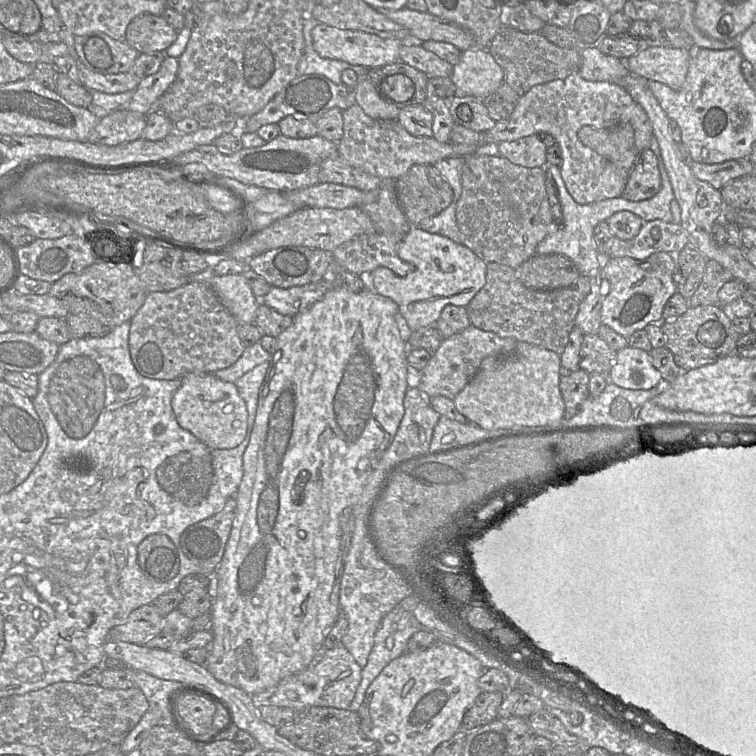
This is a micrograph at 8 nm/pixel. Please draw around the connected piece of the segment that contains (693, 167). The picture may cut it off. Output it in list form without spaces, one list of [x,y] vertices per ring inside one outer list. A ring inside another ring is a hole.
[[[740,158],[717,164],[703,164],[693,161],[689,168],[696,178],[720,190],[736,178],[752,175],[754,165],[748,158]]]

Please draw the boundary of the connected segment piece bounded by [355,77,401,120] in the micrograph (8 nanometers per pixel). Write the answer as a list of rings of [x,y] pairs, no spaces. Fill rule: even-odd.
[[[368,77],[361,78],[355,86],[355,100],[365,114],[377,120],[397,120],[401,110],[382,98]]]

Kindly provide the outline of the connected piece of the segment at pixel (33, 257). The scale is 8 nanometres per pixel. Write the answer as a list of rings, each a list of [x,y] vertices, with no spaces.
[[[74,233],[57,239],[36,238],[29,245],[17,248],[20,273],[36,280],[54,283],[65,274],[81,272],[96,262],[96,254],[100,256],[101,260],[101,254],[107,254],[107,249],[110,251],[113,249],[113,239],[111,241],[106,239],[106,244],[103,245],[103,243],[99,243],[97,235],[95,236],[95,242],[92,235],[87,239]]]

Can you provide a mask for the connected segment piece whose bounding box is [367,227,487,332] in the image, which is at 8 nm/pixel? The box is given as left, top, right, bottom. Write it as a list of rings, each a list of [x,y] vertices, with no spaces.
[[[418,227],[410,228],[397,247],[397,255],[401,260],[413,266],[413,270],[406,277],[397,276],[389,268],[378,267],[367,278],[371,289],[397,304],[399,313],[407,322],[411,332],[435,326],[442,310],[447,305],[466,307],[486,283],[487,263],[484,260],[463,244],[458,244],[439,234],[428,233]]]

